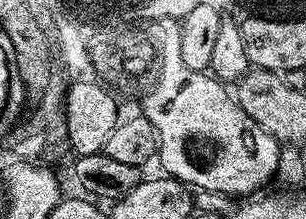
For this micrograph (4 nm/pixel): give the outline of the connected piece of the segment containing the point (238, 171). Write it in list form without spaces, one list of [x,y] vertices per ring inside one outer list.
[[[160,17],[160,25],[152,25],[152,29],[156,29],[156,37],[164,37],[164,57],[160,57],[160,61],[164,61],[164,69],[160,69],[160,85],[152,89],[152,97],[148,97],[148,111],[143,114],[156,129],[158,162],[164,168],[161,170],[197,190],[229,195],[252,193],[275,175],[280,165],[282,145],[243,110],[236,97],[231,92],[227,93],[224,90],[227,88],[215,77],[182,63],[182,47],[172,49],[172,22],[175,19]]]

